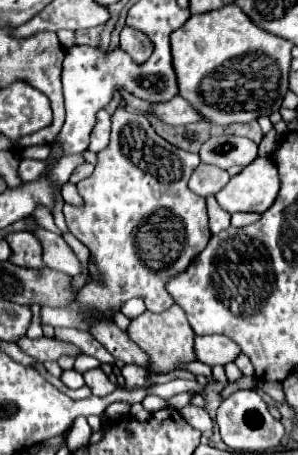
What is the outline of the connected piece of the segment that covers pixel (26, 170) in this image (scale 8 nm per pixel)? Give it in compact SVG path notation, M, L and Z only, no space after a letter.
M51 154L47 160L21 160L21 164L19 164L19 178L23 180L23 182L33 182L33 180L37 180L51 164L55 162L55 156Z

